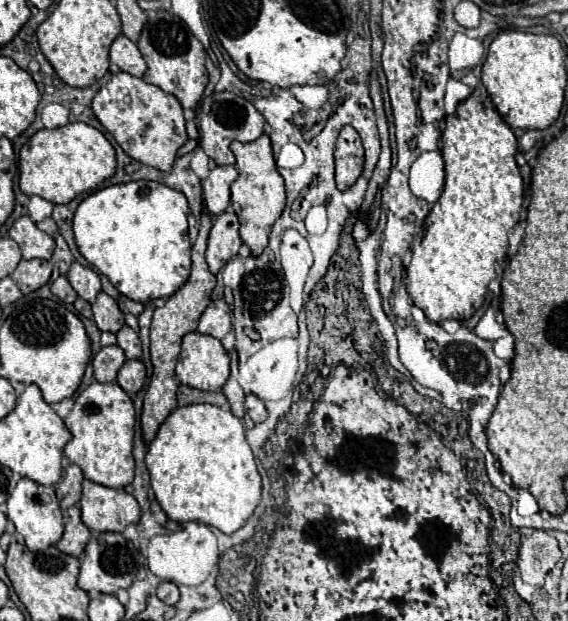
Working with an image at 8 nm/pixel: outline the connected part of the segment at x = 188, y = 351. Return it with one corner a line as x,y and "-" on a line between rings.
190,332
182,340
182,352
176,366
176,378
190,388
218,392
230,376
230,354
220,340

